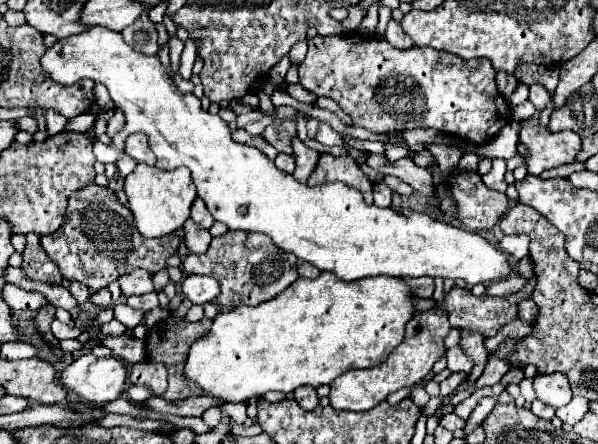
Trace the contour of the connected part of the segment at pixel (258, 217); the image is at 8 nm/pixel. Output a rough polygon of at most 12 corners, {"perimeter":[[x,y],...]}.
{"perimeter":[[105,26],[41,58],[105,84],[157,166],[187,166],[231,230],[341,280],[507,276],[507,254],[427,214],[307,186]]}

